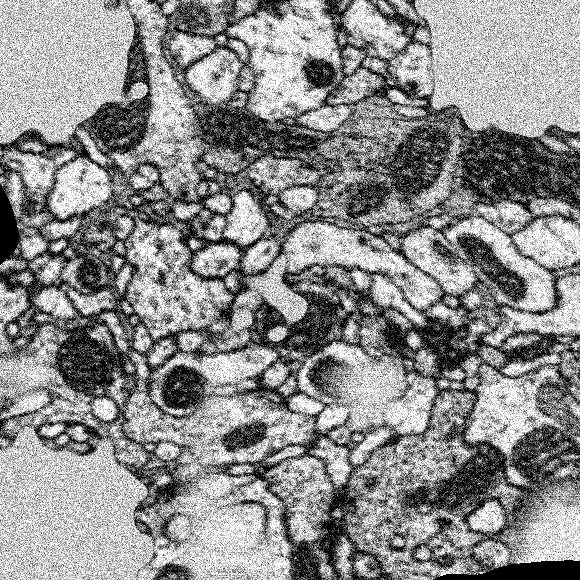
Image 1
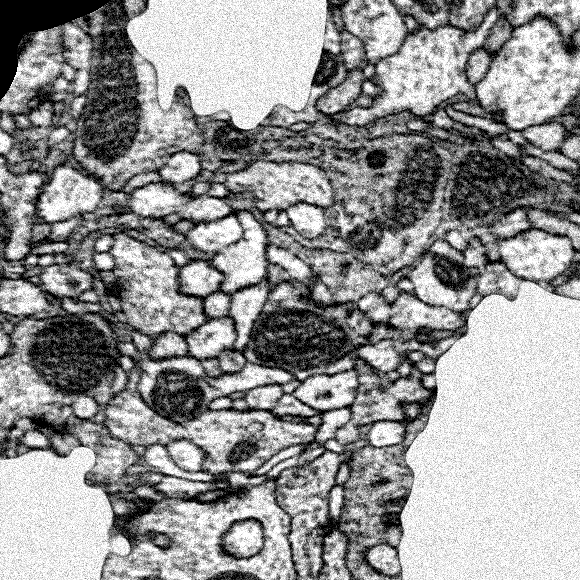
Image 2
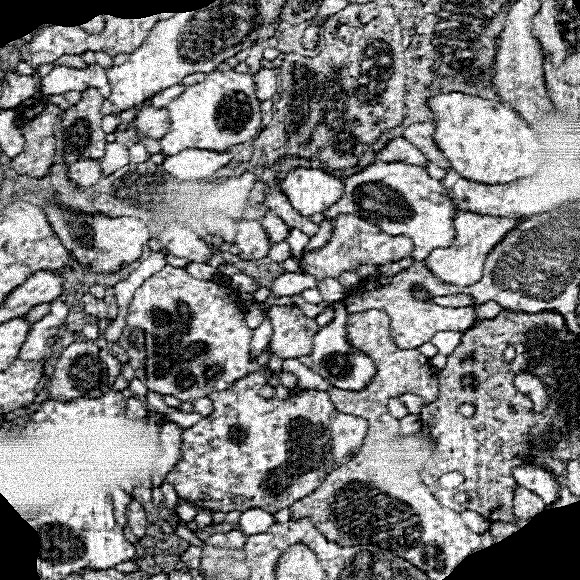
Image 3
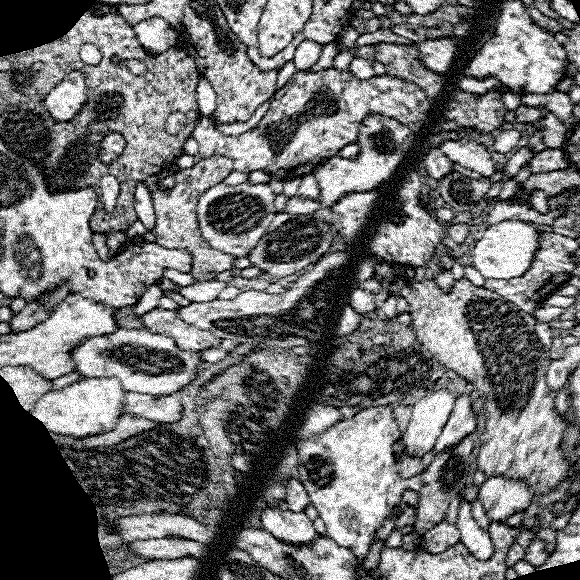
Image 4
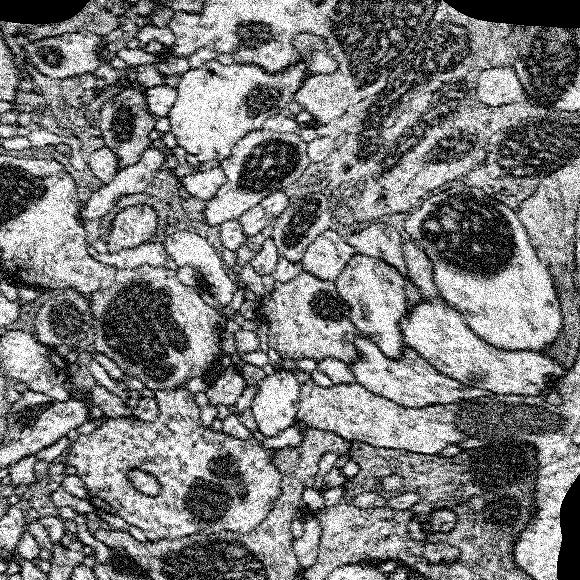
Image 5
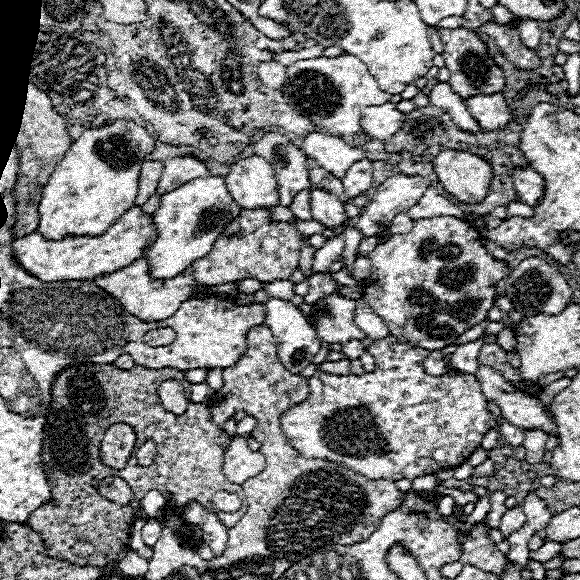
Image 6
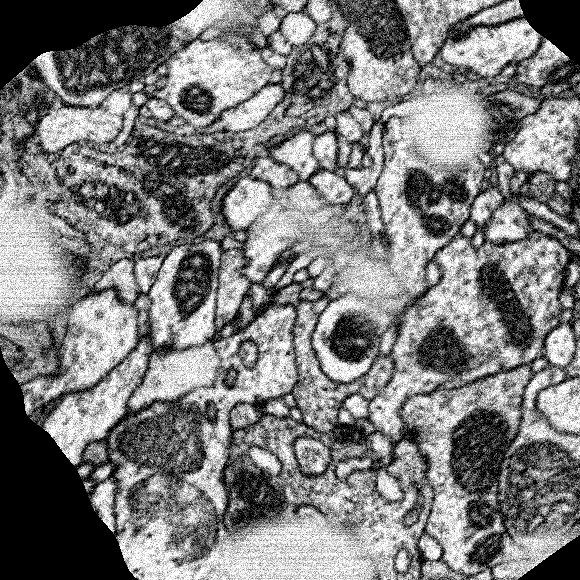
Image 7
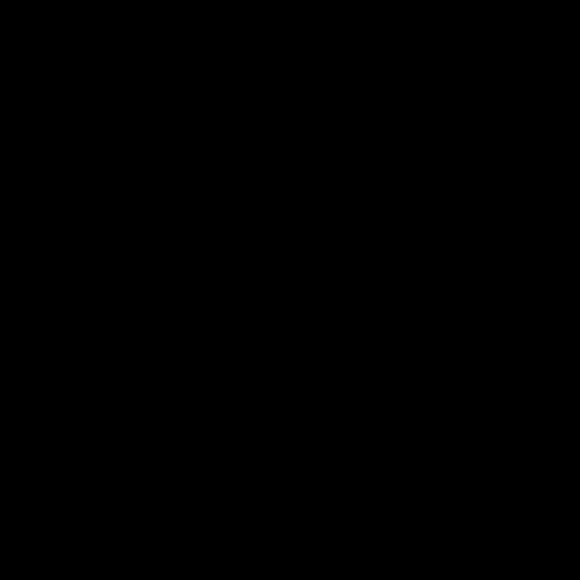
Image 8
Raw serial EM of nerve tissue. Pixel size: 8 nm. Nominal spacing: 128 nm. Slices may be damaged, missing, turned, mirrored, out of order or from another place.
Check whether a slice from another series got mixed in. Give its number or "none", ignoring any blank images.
none

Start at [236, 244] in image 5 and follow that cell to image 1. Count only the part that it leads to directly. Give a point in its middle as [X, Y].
[220, 202]

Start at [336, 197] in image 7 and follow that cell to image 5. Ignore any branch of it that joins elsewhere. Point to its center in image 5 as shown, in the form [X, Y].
[265, 263]

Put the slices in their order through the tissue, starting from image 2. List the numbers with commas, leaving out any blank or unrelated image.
2, 1, 4, 7, 3, 6, 5

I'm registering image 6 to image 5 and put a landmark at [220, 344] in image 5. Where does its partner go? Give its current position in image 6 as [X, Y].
[366, 286]

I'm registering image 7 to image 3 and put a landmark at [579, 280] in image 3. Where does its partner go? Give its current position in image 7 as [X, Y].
[164, 474]

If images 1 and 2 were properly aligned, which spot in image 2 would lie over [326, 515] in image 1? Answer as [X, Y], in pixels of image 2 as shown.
[319, 522]

